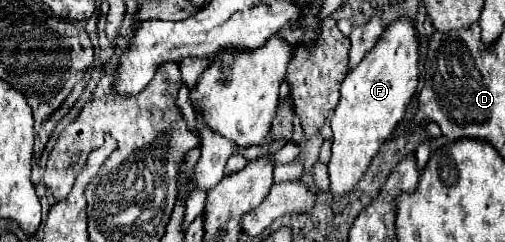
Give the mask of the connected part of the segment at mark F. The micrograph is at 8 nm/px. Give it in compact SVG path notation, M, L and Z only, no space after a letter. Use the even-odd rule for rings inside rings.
M398 18L388 24L378 44L366 54L366 58L352 68L342 86L340 102L334 110L332 126L332 158L328 162L330 190L334 198L344 196L360 182L368 170L370 160L378 154L380 146L388 140L396 124L402 120L412 96L418 88L418 62L420 62L420 38L412 20Z

